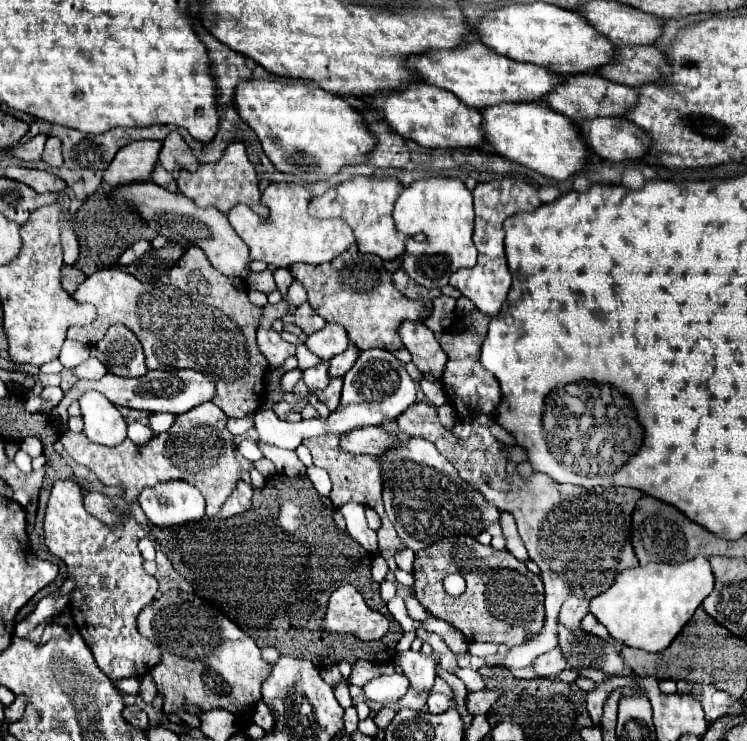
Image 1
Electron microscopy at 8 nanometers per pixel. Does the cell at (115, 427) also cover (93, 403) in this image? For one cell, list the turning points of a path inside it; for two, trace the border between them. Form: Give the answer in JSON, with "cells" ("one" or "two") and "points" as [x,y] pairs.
{"cells":"one","points":[[98,421]]}

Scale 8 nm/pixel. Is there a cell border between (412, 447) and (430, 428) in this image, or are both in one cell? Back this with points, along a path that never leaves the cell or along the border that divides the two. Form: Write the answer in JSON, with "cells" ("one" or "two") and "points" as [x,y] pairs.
{"cells":"two","points":[[397,419],[397,425],[402,432],[408,433],[410,436],[425,438],[432,442],[453,464],[460,478],[465,480],[469,487],[480,492]]}

